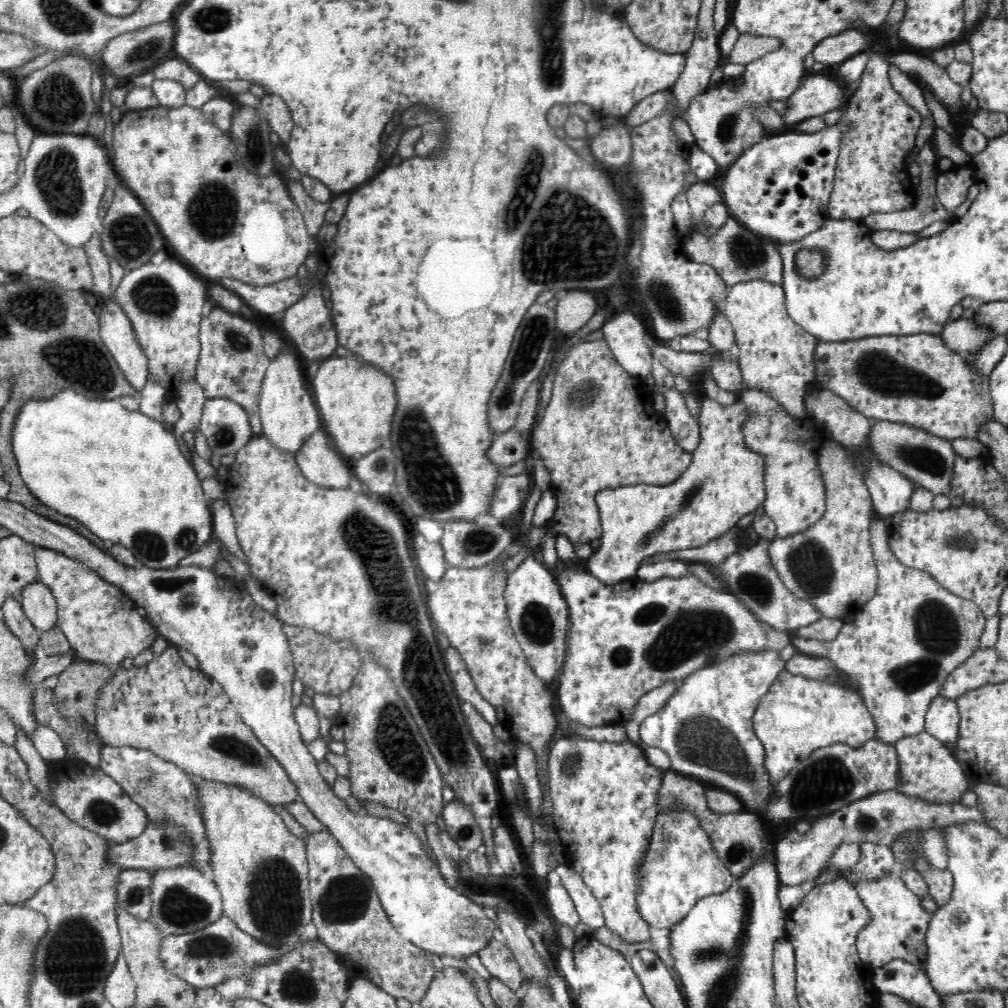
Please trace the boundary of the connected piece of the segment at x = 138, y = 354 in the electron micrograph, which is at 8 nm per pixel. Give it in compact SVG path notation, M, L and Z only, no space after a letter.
M109 299L99 317L100 338L112 353L125 379L140 392L148 382L148 361L137 343L130 319Z

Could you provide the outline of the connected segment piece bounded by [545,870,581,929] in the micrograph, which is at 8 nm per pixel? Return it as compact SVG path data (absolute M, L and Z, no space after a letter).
M552 870L547 874L546 898L550 912L562 925L566 924L572 929L580 924L581 919L577 913L573 900L569 897L568 891L562 886L560 877Z

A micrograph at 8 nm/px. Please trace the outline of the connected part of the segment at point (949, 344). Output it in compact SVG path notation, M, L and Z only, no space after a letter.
M971 308L964 310L963 315L956 320L948 319L938 335L946 348L955 353L964 350L974 355L990 342L994 334L988 327L976 323L976 313Z

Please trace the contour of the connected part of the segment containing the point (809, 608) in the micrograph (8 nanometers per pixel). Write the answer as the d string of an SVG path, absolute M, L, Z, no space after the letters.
M760 537L759 541L752 546L728 555L721 563L707 564L706 567L714 578L724 584L726 590L735 595L742 605L754 613L758 620L776 630L790 633L820 620L822 613L812 603L790 592L782 582L770 560L770 553L768 553L770 543L770 540Z

